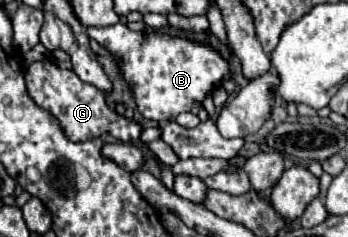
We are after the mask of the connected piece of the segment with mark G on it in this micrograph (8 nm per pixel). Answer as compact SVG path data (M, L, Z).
M52 58L30 64L30 68L26 70L26 90L42 110L58 118L64 136L72 142L86 142L92 138L100 138L102 134L110 134L120 142L140 140L142 126L138 122L126 120L118 112L110 110L104 94L98 88L82 82L72 70L62 70Z

